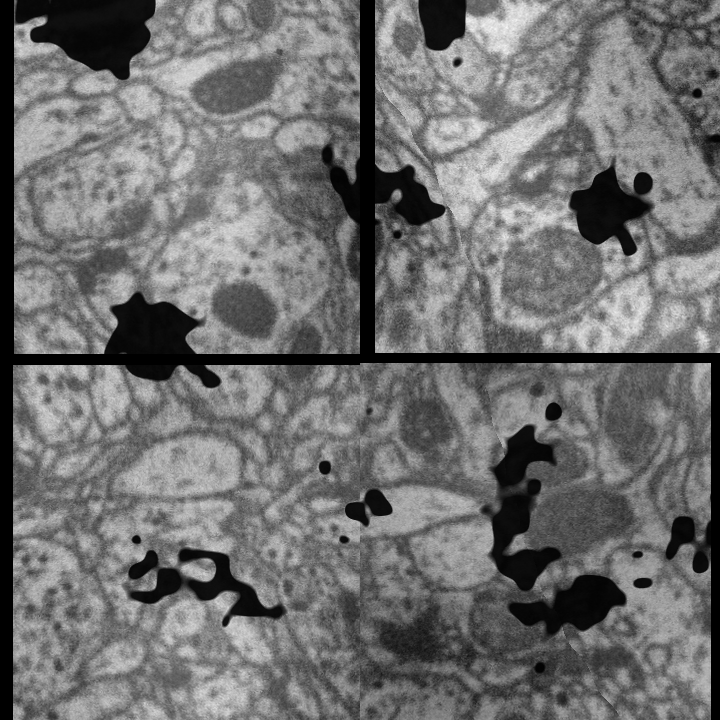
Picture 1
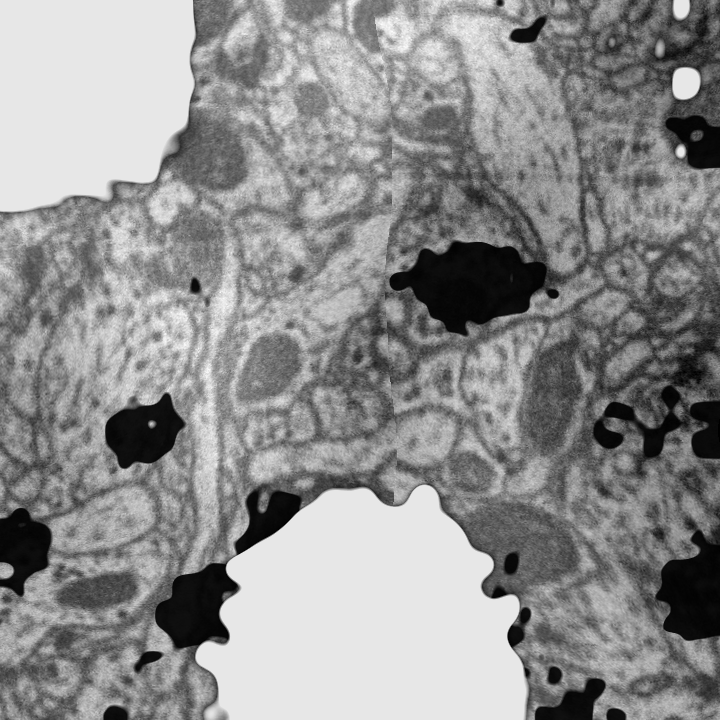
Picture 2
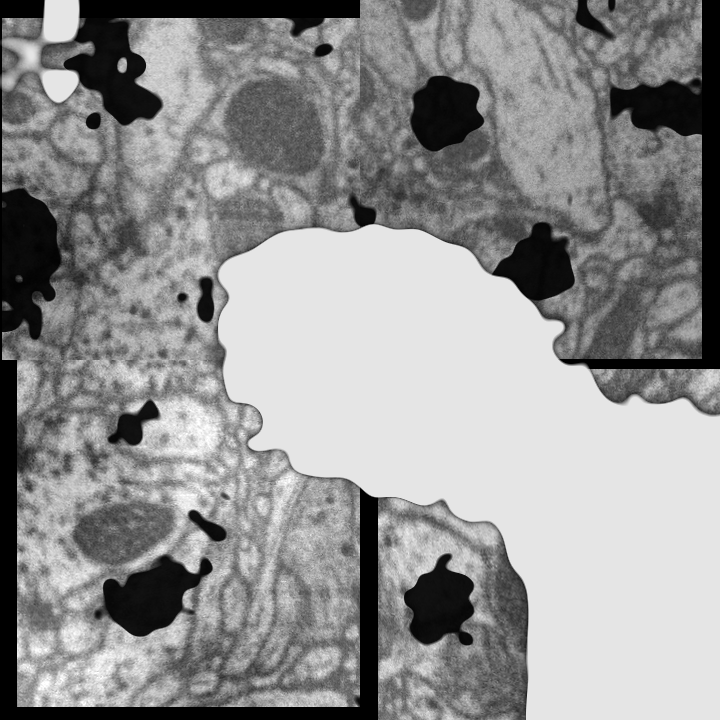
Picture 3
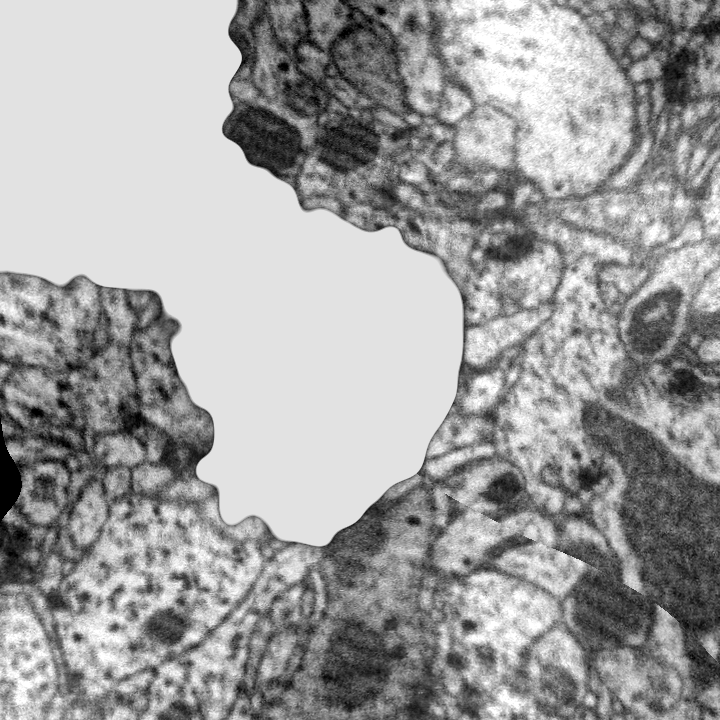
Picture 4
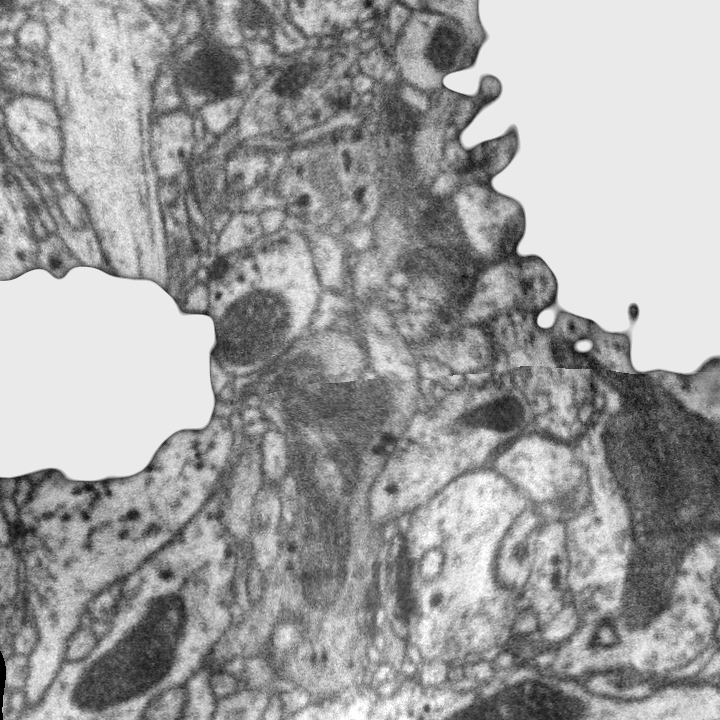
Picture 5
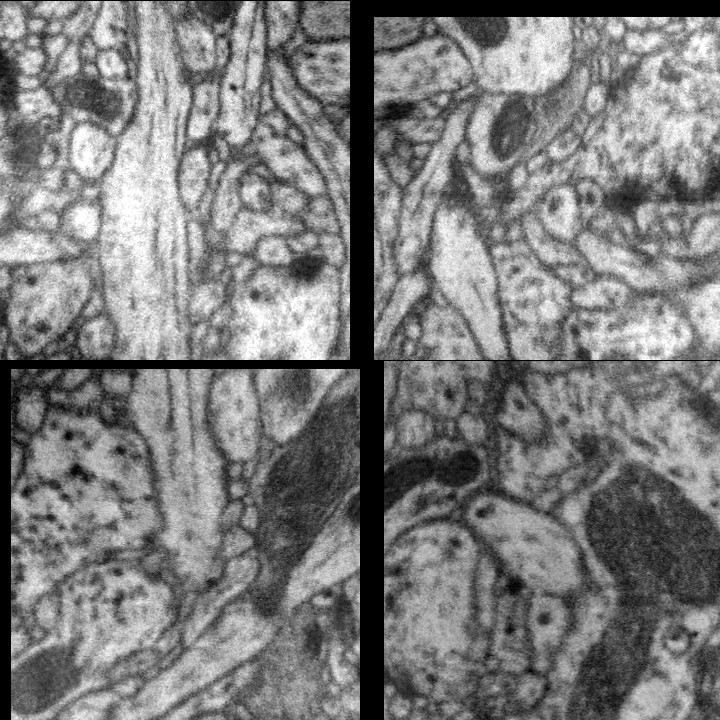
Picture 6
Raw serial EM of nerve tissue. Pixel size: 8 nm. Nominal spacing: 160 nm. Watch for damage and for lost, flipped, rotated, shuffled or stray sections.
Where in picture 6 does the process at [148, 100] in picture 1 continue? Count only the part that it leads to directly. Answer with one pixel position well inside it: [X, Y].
[92, 151]

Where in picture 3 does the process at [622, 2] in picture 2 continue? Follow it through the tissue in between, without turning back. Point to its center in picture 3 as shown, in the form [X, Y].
[613, 49]

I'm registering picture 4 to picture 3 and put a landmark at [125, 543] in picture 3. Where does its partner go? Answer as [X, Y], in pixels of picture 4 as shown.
[180, 632]

